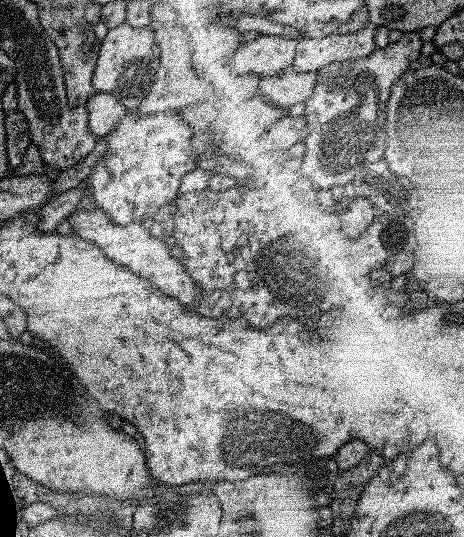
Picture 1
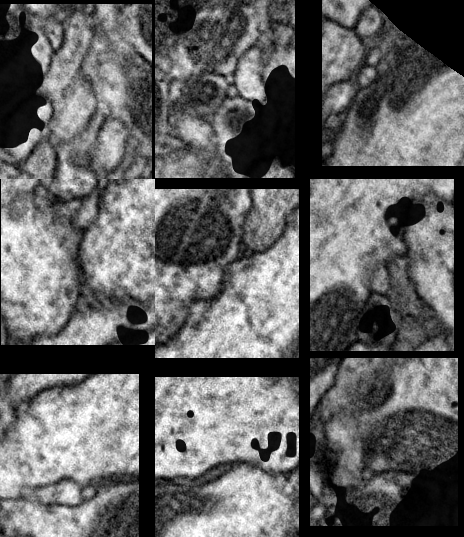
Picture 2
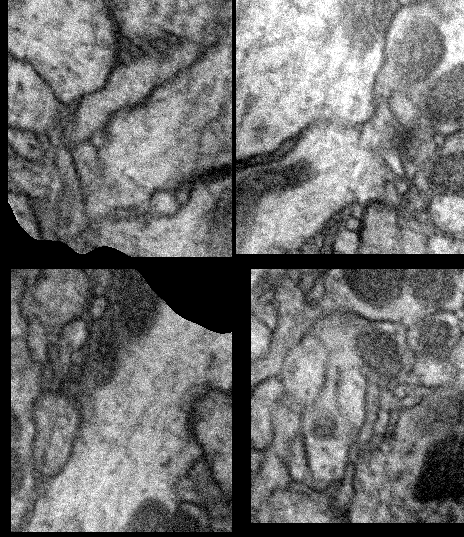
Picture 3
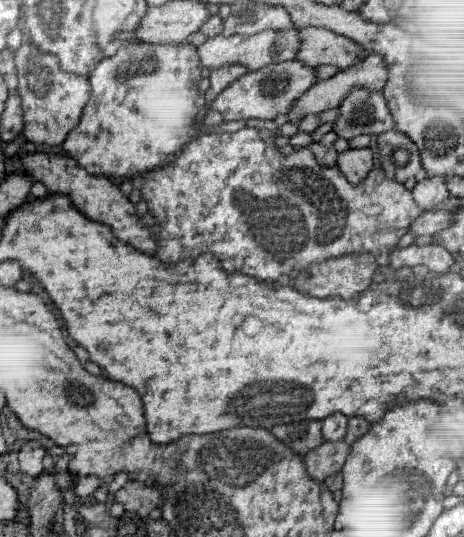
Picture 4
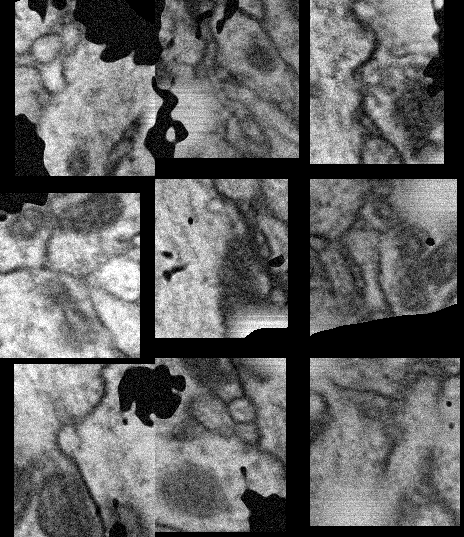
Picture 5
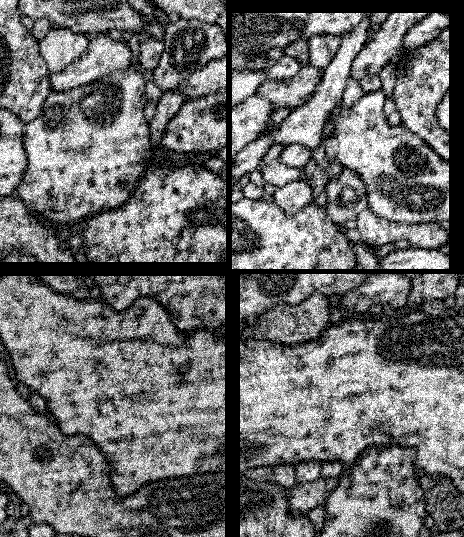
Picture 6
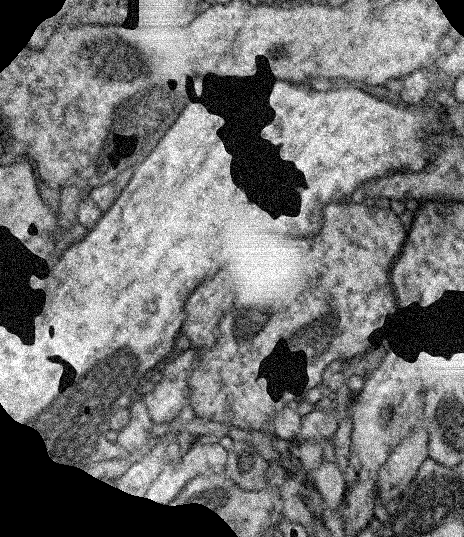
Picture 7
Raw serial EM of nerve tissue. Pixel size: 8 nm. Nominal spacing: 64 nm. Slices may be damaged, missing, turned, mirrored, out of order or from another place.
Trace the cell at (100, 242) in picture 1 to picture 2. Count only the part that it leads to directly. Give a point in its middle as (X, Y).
(86, 333)

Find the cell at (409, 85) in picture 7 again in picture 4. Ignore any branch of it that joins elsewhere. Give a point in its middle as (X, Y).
(8, 273)

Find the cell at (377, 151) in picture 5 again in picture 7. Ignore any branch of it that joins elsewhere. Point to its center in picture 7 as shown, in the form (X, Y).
(214, 297)

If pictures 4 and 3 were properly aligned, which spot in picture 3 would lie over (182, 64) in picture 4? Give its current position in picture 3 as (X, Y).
(273, 498)

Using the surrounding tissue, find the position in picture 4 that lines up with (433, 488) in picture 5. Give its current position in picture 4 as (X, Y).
(126, 182)

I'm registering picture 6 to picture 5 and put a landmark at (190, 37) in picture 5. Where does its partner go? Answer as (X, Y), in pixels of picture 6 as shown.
(184, 175)

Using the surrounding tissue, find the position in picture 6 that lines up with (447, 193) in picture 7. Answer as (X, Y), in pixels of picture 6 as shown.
(28, 219)

